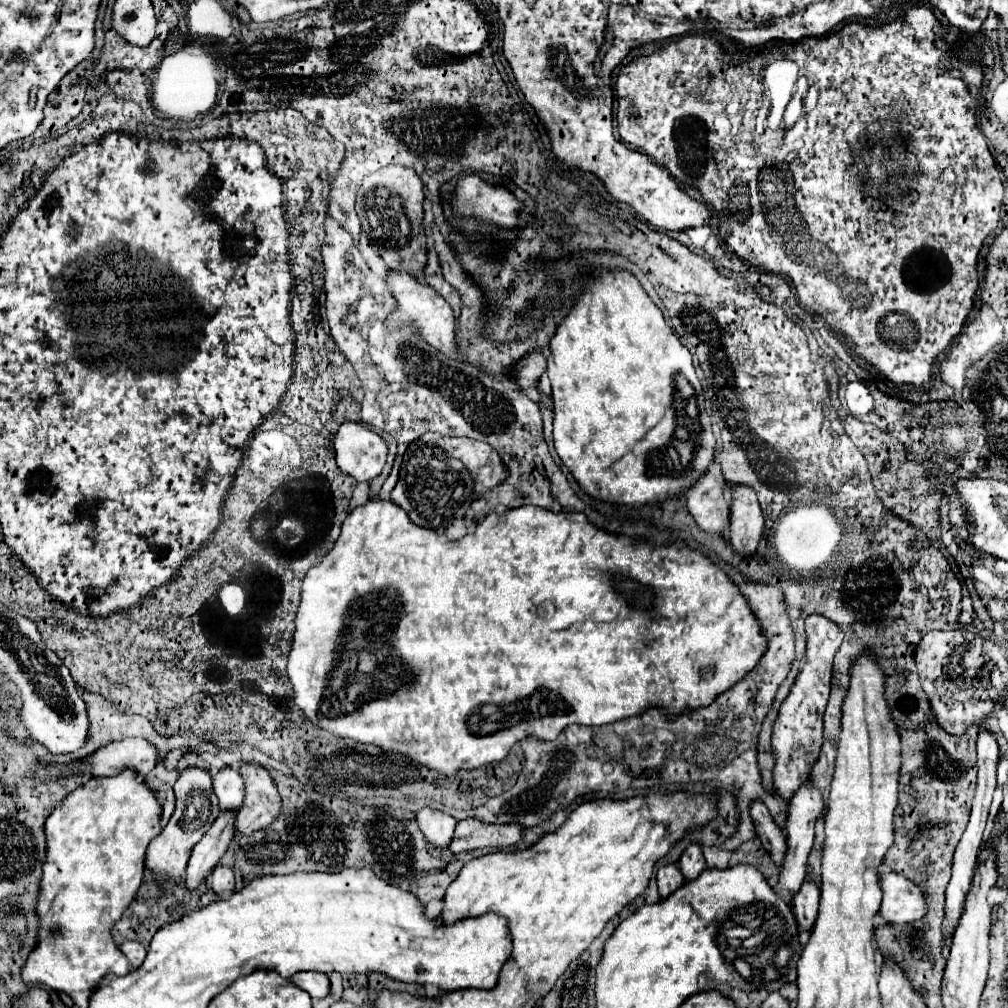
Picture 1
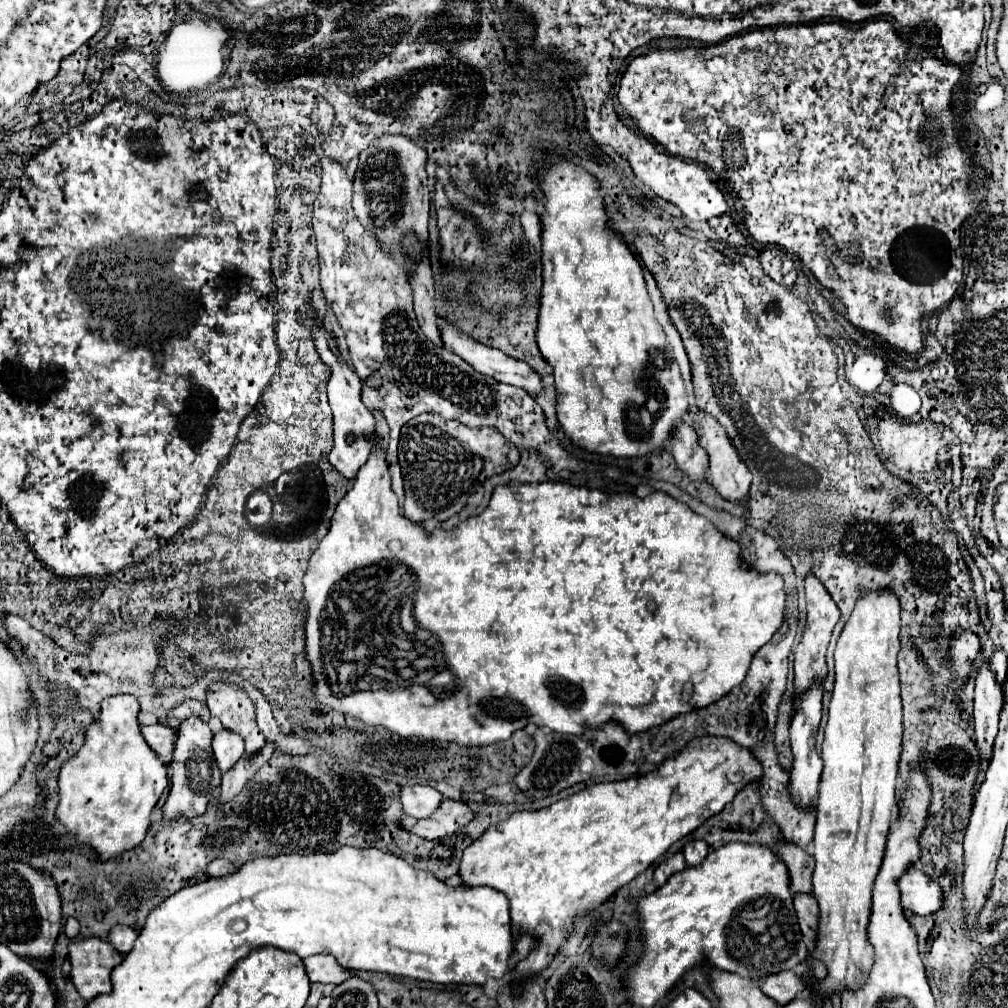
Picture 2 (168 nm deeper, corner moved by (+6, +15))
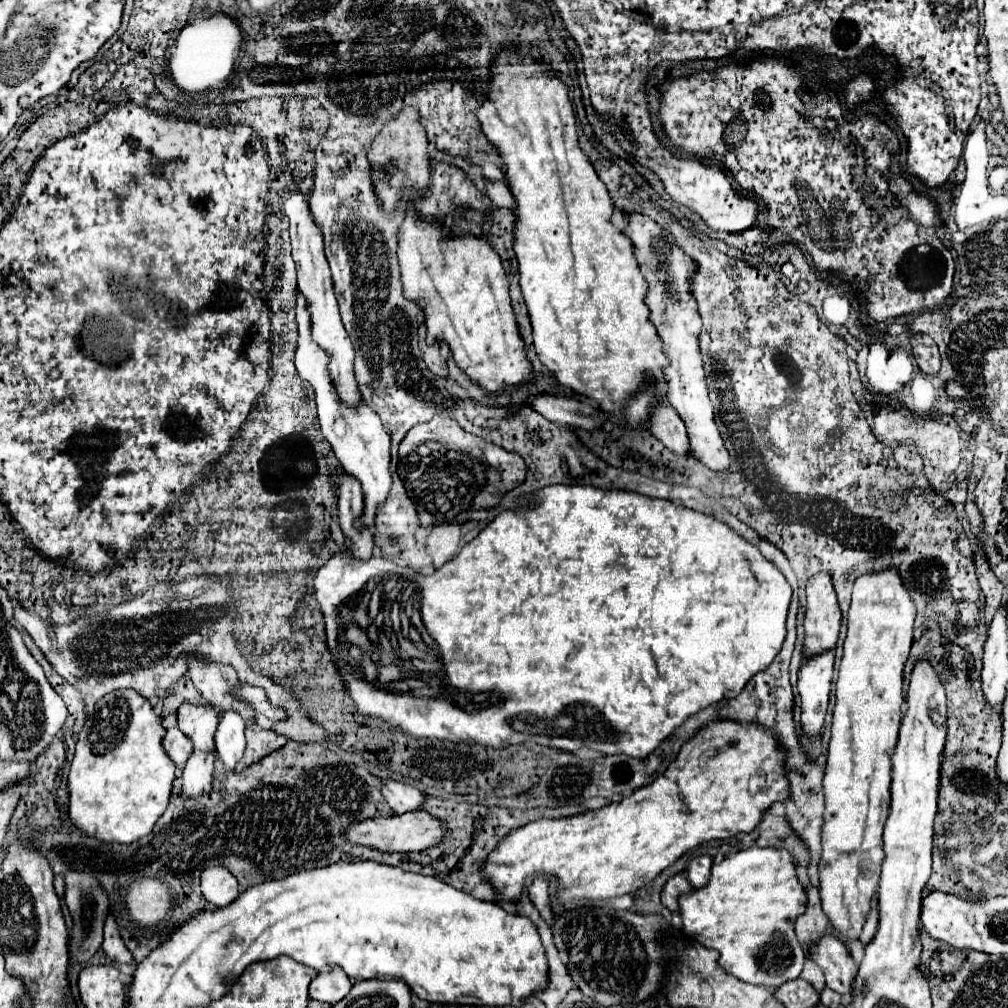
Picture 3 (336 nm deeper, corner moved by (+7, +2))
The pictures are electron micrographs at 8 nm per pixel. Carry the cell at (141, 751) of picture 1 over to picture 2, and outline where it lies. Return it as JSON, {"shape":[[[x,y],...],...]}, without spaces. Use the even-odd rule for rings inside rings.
{"shape":[[[140,724],[140,732],[158,756],[168,756],[172,752],[174,742],[176,742],[176,734],[168,726],[164,726],[164,724],[152,724],[152,726]]]}

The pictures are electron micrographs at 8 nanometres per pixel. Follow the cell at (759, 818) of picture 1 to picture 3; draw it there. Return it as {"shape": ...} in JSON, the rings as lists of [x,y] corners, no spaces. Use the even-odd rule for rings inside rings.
{"shape":[[[809,887],[807,897],[809,897],[807,911],[797,919],[797,925],[795,925],[797,939],[805,949],[809,949],[809,941],[817,941],[817,937],[821,937],[821,933],[825,933],[829,927],[829,919],[821,909],[819,891],[815,887]]]}

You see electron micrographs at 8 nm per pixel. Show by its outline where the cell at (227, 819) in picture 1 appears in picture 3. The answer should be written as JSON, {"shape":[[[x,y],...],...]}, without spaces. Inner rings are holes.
{"shape":[[[251,721],[247,725],[247,733],[245,735],[247,735],[247,749],[245,749],[243,759],[237,765],[237,771],[241,771],[243,767],[259,761],[261,757],[269,755],[273,749],[279,749],[281,745],[287,743],[285,735],[279,735],[279,733],[275,733],[271,729],[263,729],[255,721]]]}

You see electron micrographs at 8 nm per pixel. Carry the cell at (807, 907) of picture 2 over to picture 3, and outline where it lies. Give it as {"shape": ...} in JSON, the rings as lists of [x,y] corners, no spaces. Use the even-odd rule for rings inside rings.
{"shape":[[[829,933],[823,935],[819,943],[809,949],[809,957],[821,967],[827,987],[841,995],[853,995],[853,981],[859,967],[839,939]]]}

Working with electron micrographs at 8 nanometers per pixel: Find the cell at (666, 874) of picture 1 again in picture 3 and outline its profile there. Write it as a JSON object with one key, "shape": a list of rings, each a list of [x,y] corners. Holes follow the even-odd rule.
{"shape":[[[681,873],[681,875],[675,875],[671,877],[665,887],[663,887],[663,893],[661,893],[661,901],[663,905],[671,911],[671,913],[679,913],[679,897],[693,891],[691,883],[687,881],[687,877]]]}

